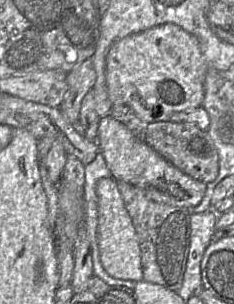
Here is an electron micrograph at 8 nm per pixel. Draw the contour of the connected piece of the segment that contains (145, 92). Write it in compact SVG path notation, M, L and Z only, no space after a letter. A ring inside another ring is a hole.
M167 23L128 35L106 56L106 85L110 101L130 107L146 123L173 121L172 116L200 107L204 99L207 65L197 39L176 24Z

